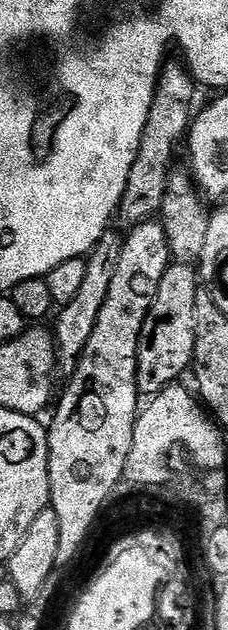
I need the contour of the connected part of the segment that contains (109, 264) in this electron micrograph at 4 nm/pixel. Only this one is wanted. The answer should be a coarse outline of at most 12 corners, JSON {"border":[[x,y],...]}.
{"border":[[109,229],[86,256],[77,297],[53,326],[57,371],[69,377],[89,345],[121,261]]}

